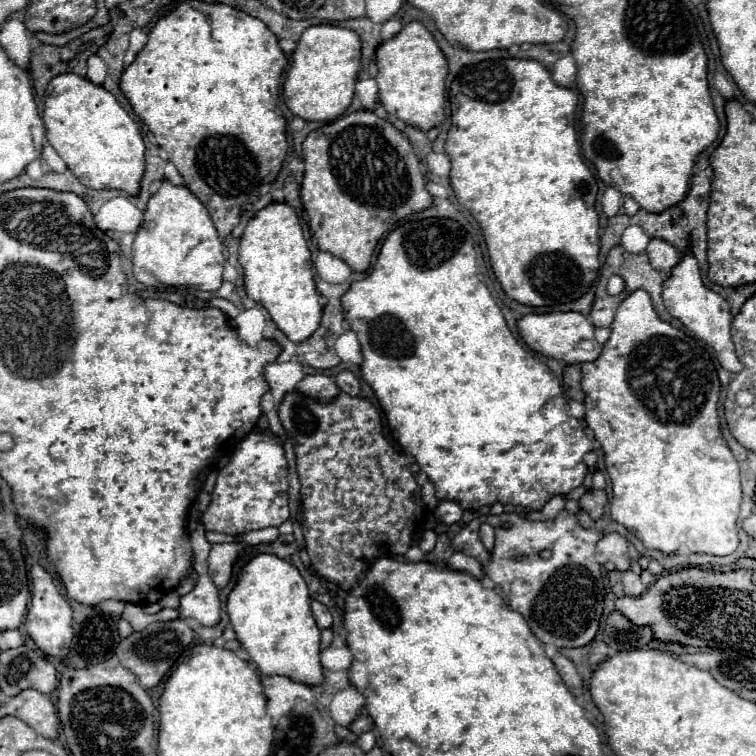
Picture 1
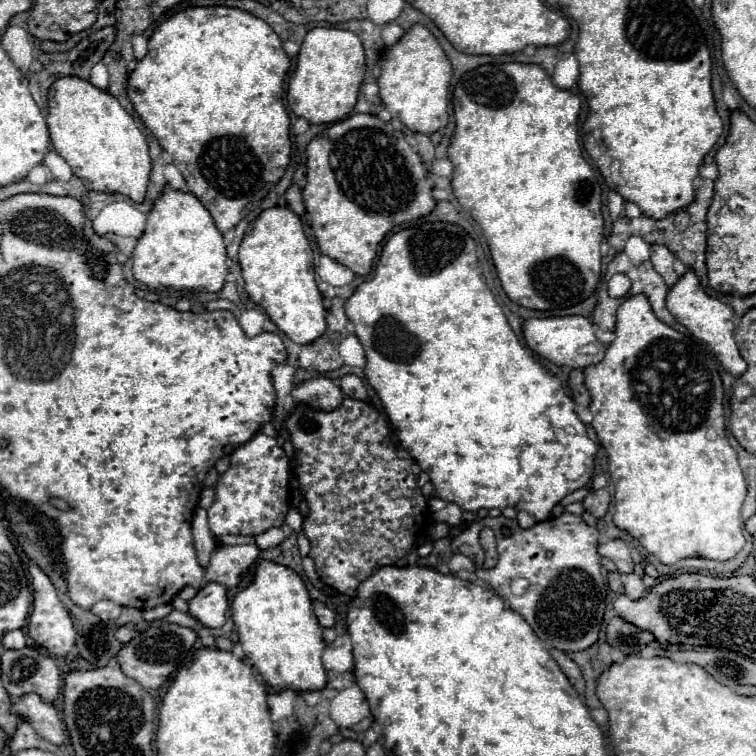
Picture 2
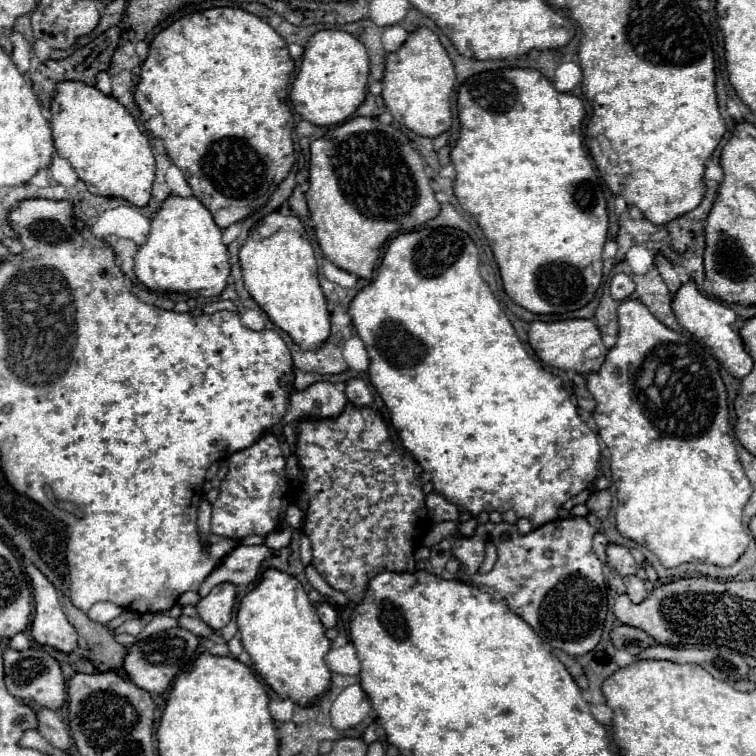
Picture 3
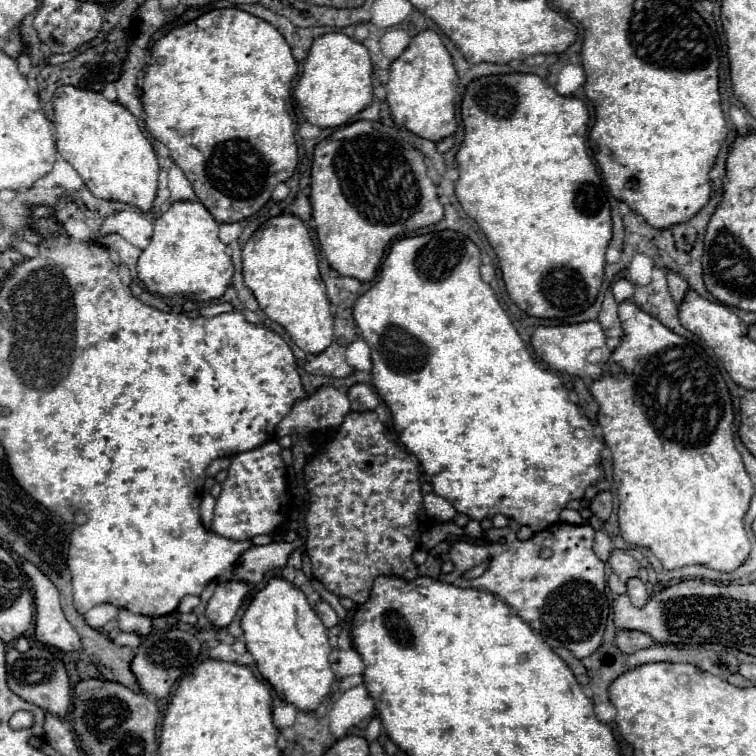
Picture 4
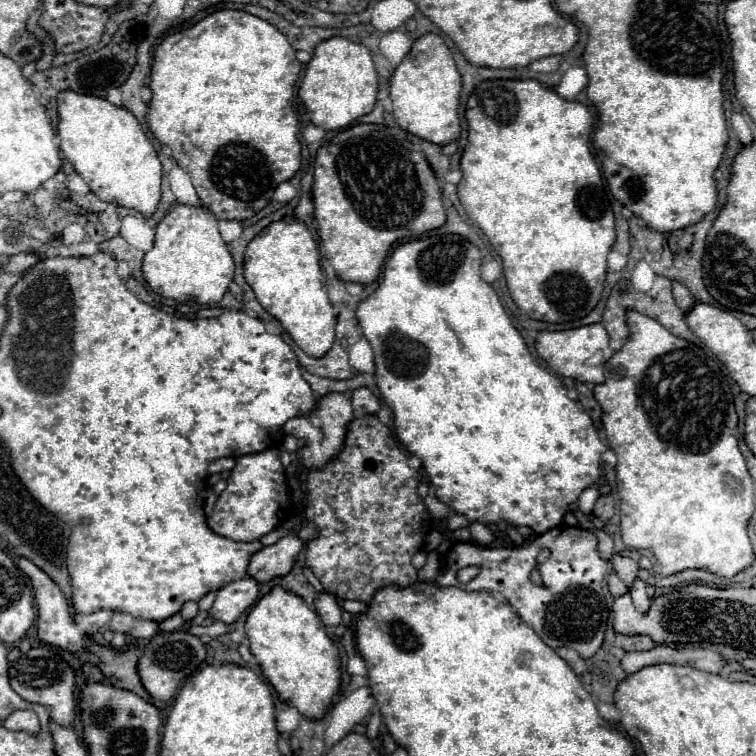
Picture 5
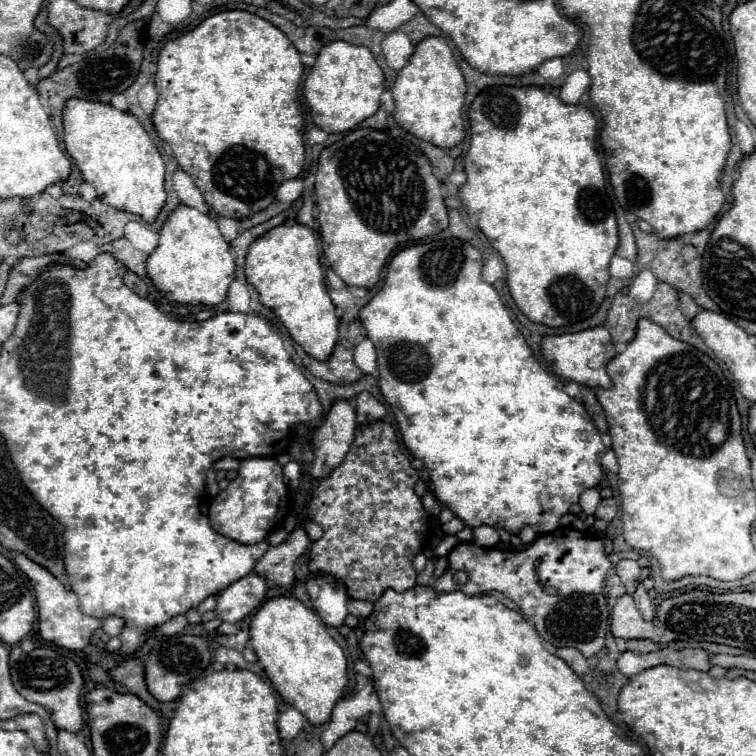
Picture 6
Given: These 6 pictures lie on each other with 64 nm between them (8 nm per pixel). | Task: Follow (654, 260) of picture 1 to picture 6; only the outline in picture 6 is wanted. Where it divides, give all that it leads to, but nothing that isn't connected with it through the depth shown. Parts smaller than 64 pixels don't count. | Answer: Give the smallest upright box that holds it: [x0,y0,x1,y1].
[678,290,700,320]

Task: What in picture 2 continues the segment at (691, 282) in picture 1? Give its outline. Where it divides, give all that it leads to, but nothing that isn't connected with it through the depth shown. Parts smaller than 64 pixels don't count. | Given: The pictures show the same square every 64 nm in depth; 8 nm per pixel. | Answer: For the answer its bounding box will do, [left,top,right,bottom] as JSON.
[666,268,748,376]

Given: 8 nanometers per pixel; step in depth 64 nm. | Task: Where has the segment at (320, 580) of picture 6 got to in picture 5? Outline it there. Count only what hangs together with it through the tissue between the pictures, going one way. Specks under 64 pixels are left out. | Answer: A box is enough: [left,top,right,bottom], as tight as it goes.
[314,594,342,626]

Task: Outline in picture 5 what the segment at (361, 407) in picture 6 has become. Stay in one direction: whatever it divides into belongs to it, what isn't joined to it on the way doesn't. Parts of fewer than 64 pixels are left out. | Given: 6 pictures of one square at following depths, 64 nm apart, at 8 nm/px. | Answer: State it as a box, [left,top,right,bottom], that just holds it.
[350,388,380,416]

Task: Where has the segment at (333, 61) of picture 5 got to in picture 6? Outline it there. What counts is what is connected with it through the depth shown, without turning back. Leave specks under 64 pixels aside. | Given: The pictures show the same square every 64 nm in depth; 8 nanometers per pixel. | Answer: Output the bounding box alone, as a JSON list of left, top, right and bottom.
[302,40,384,134]

